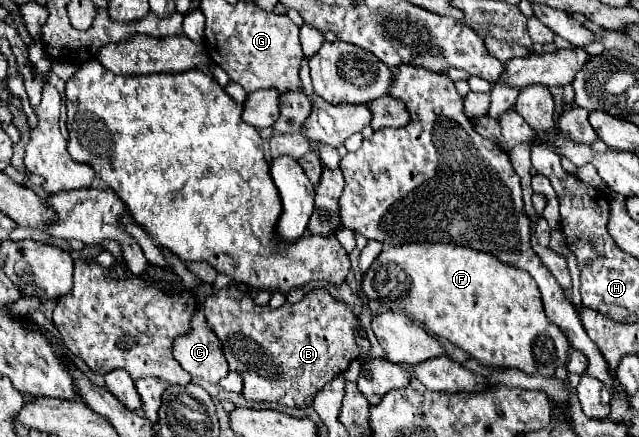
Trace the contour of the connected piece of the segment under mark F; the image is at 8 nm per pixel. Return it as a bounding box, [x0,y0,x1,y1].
[361,242,567,376]

